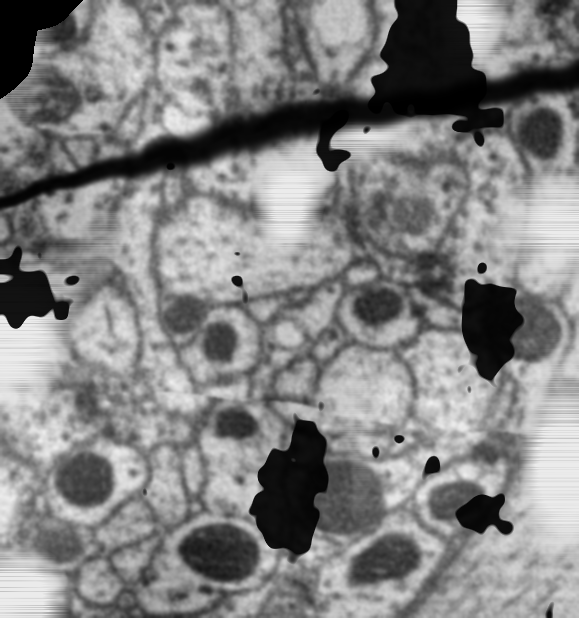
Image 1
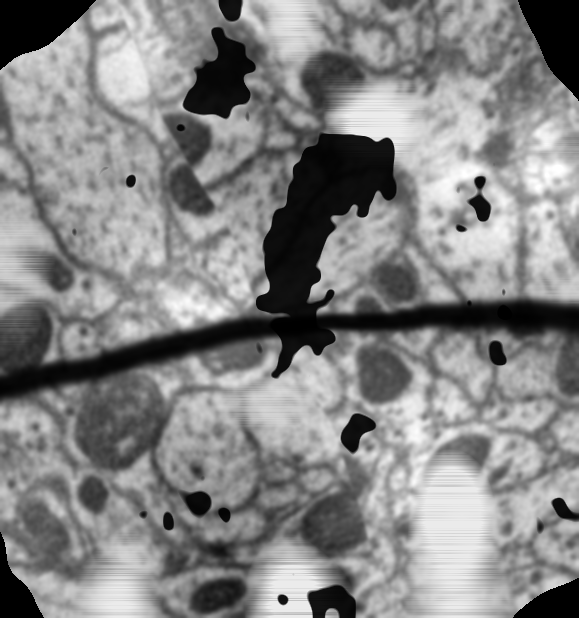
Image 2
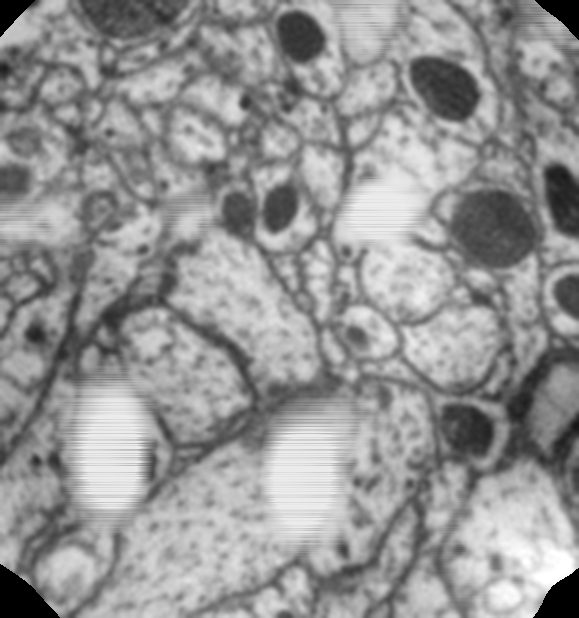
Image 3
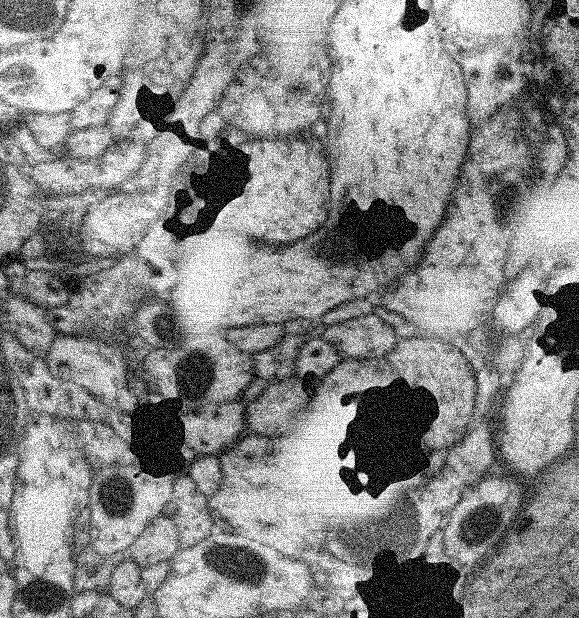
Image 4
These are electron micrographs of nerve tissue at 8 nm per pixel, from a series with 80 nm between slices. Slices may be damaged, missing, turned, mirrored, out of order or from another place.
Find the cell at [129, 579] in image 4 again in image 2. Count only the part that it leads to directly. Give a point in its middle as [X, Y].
[577, 429]

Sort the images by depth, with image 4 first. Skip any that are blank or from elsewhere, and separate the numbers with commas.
4, 3, 1, 2

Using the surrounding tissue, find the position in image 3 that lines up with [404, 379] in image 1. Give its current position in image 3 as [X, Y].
[422, 315]

